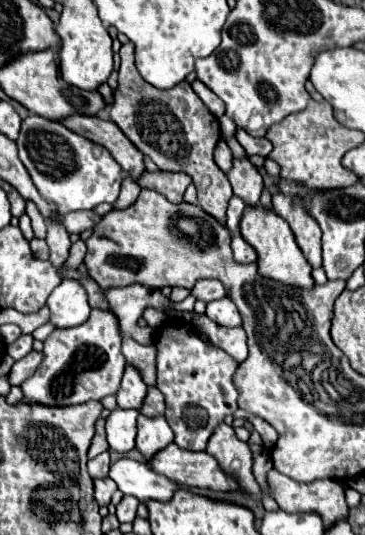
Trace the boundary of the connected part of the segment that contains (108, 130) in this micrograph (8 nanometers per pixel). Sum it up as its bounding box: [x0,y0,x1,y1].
[58,114,144,180]

